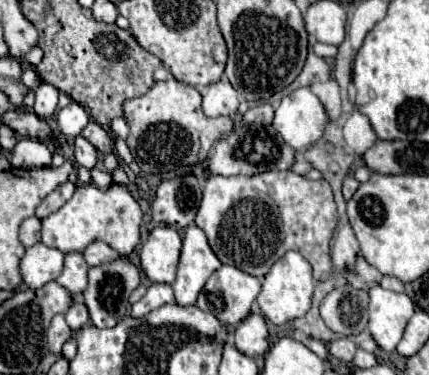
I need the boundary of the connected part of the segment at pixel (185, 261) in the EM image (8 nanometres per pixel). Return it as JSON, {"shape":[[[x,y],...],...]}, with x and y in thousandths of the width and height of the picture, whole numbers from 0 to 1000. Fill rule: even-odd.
{"shape":[[[455,597],[436,603],[427,624],[427,661],[422,661],[413,747],[403,752],[408,805],[417,816],[455,811],[483,741],[501,720],[510,720],[510,709],[515,699],[487,661],[473,613],[464,613]]]}

